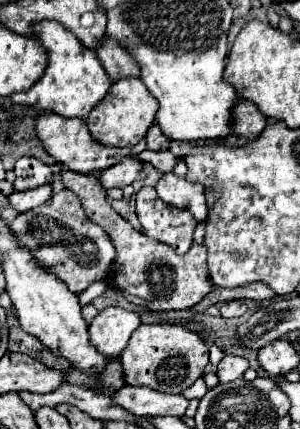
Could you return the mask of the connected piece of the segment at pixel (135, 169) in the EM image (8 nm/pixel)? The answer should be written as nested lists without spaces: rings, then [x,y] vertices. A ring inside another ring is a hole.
[[[128,157],[108,169],[104,169],[100,173],[100,185],[104,189],[110,189],[110,187],[120,187],[124,189],[126,185],[130,185],[134,179],[138,179],[142,173],[142,163],[136,161],[134,157]]]

